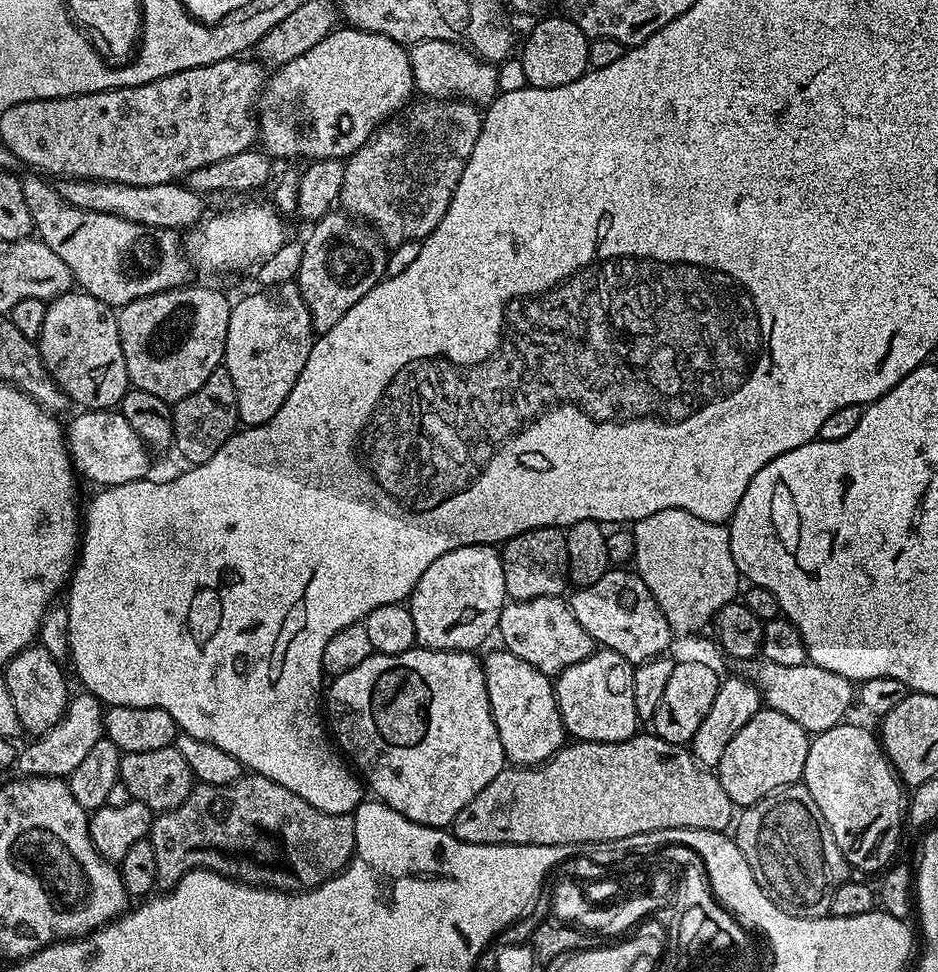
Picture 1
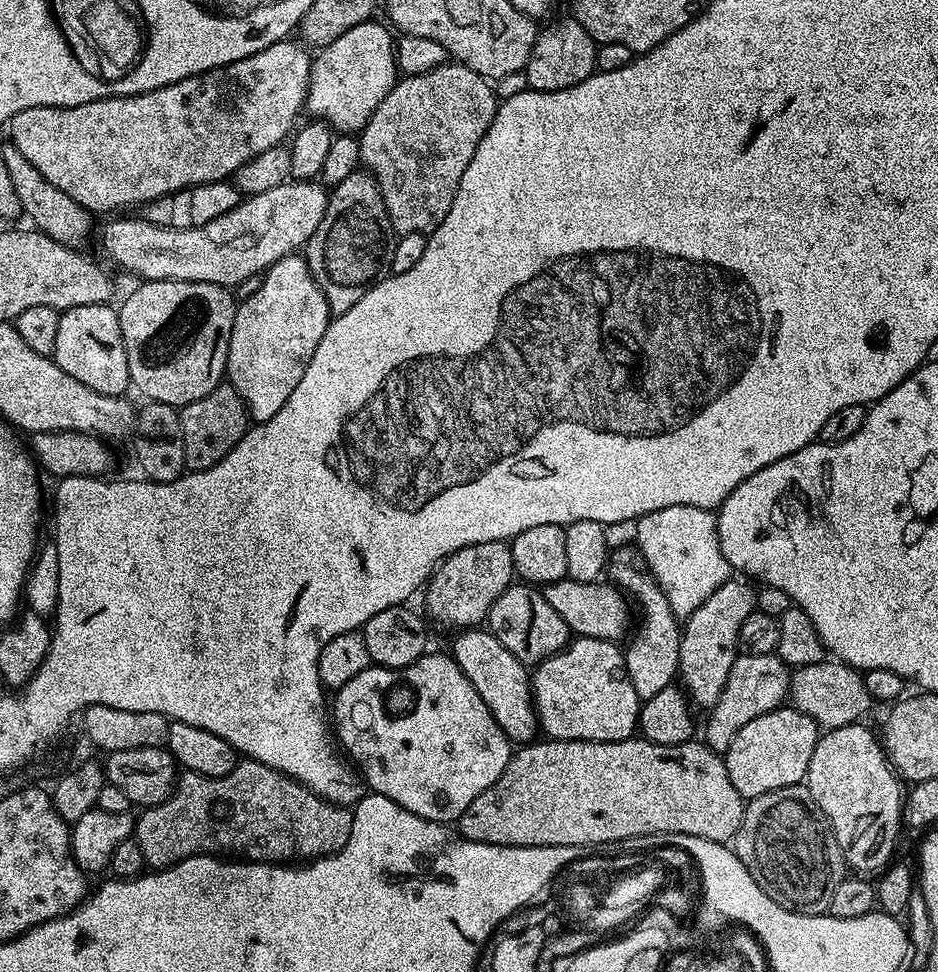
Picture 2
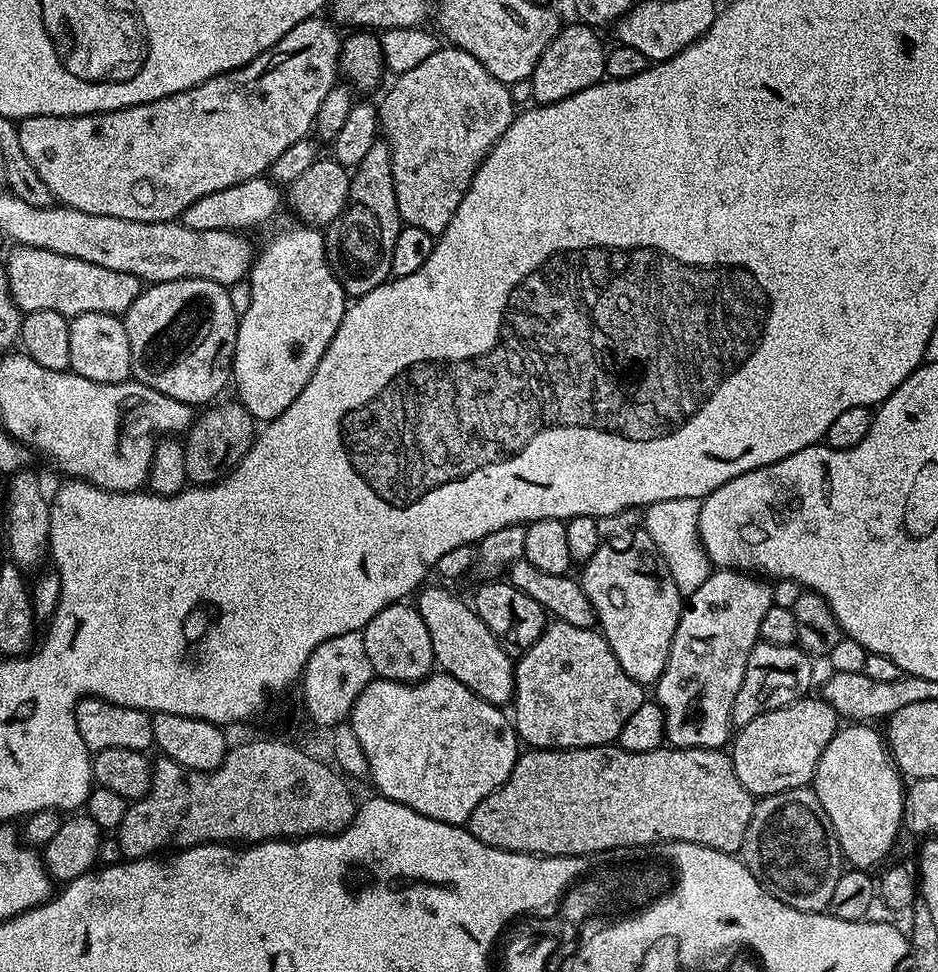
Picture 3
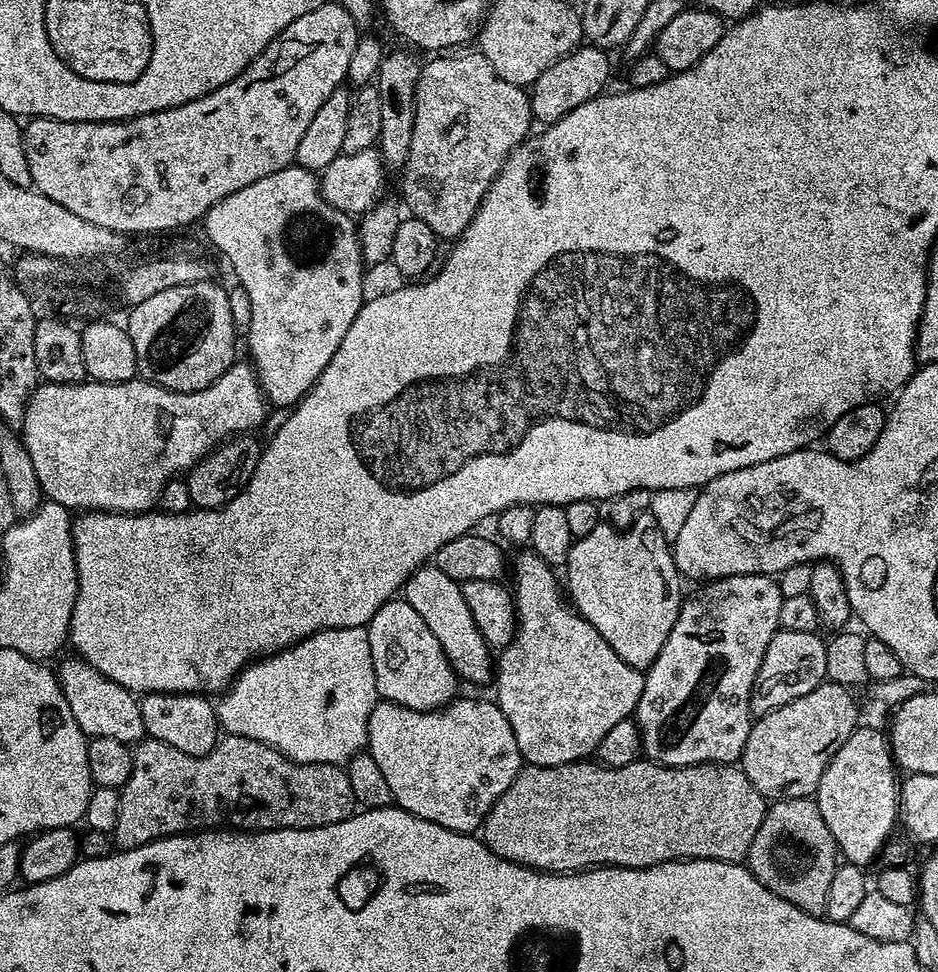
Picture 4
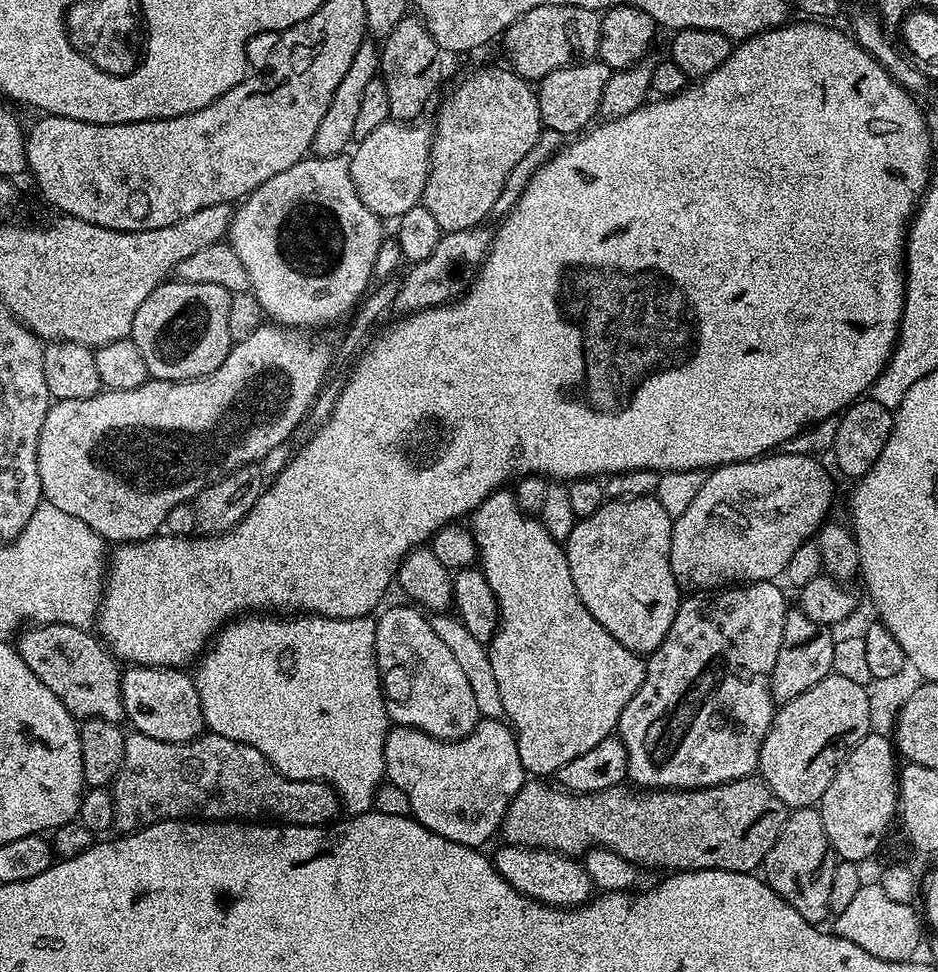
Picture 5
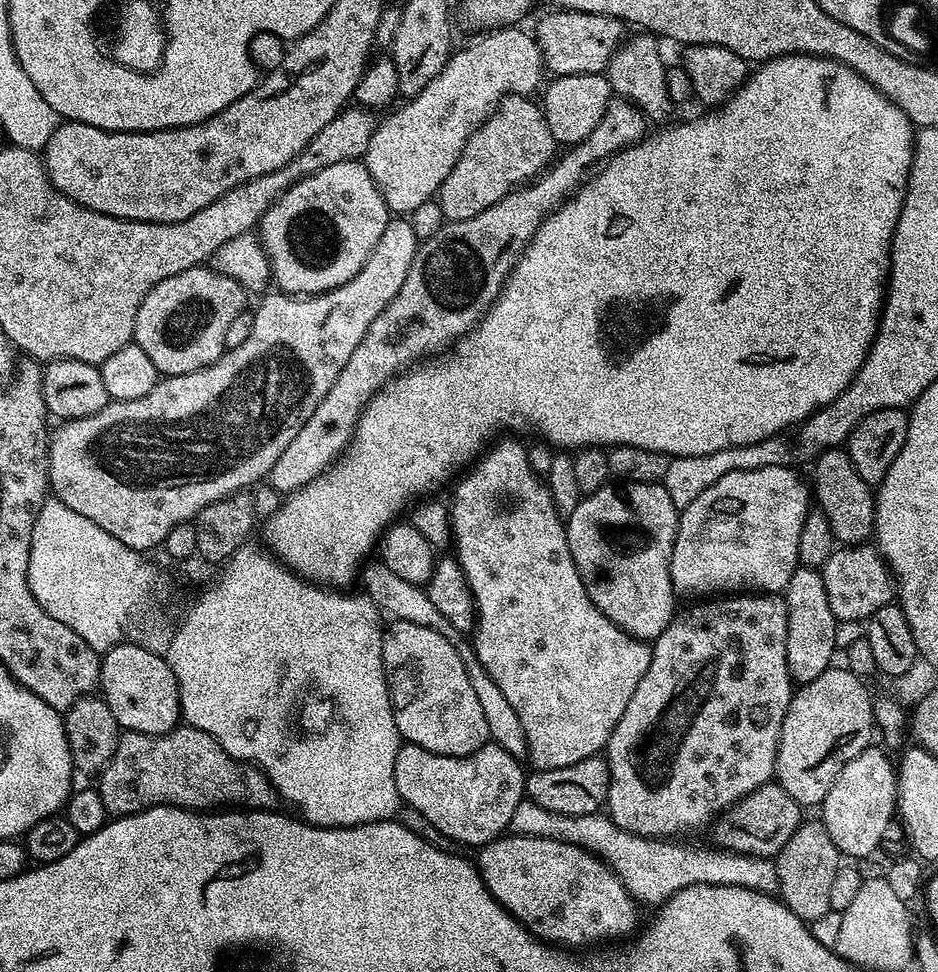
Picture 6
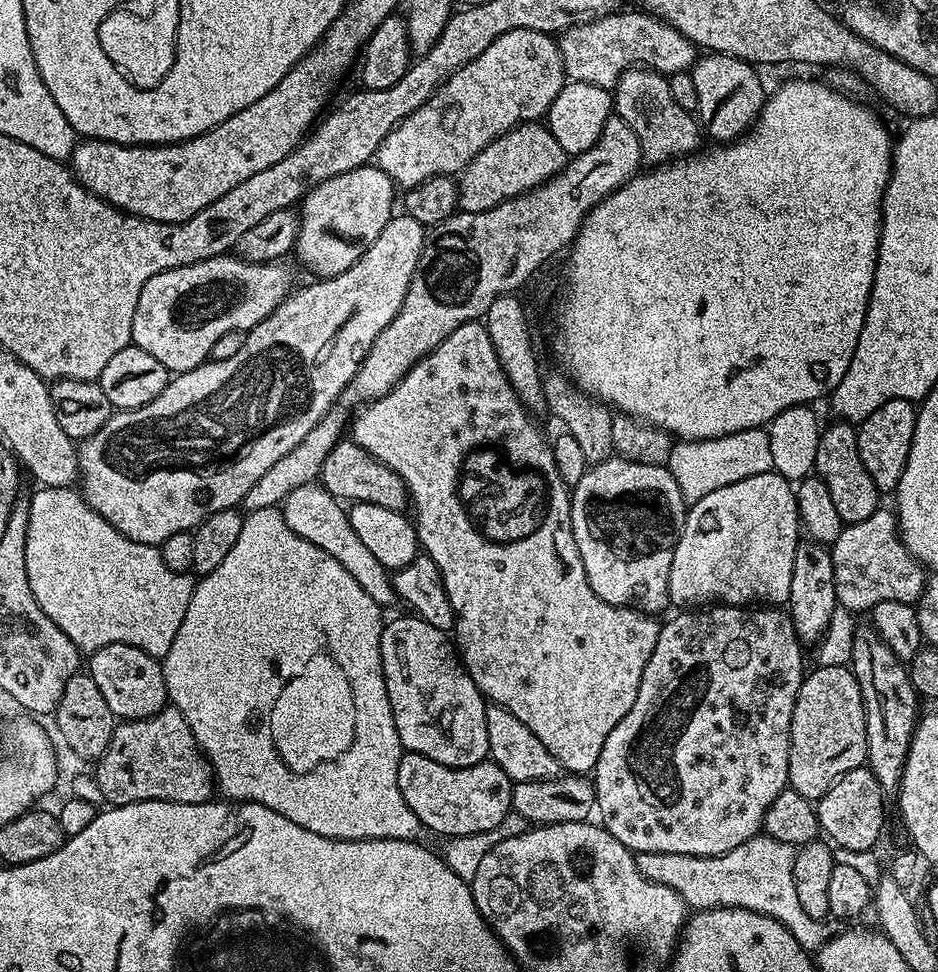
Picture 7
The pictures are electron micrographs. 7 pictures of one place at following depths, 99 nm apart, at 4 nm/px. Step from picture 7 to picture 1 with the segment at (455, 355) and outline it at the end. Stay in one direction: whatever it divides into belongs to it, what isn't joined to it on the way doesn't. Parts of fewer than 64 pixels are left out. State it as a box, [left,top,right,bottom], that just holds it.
[555,648,637,744]

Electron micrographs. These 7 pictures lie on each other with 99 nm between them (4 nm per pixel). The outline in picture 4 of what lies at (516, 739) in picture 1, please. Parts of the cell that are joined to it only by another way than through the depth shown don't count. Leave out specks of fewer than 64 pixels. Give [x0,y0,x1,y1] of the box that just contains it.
[402,562,494,684]

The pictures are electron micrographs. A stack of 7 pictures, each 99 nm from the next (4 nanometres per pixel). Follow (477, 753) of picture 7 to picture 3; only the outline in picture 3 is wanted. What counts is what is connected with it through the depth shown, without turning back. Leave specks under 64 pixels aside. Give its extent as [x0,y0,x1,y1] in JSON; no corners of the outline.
[362,602,434,684]

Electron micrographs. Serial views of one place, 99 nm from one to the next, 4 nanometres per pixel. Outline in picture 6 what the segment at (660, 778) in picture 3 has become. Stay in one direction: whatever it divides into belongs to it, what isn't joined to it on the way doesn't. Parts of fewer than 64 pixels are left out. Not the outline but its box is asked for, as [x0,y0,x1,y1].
[711,782,802,858]

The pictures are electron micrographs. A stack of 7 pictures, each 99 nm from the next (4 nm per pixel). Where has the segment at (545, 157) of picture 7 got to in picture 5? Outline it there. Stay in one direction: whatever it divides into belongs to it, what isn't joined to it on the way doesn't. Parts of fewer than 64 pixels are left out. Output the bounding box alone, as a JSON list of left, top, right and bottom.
[422,68,542,233]

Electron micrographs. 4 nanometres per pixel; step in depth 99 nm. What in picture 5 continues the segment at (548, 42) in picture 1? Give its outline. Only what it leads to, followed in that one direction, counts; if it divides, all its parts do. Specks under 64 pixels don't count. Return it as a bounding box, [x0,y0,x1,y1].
[535,58,613,137]

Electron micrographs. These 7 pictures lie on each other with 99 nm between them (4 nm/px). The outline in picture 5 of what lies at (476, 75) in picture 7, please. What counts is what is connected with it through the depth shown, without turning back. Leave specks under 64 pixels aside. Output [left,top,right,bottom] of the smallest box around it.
[350,122,433,218]

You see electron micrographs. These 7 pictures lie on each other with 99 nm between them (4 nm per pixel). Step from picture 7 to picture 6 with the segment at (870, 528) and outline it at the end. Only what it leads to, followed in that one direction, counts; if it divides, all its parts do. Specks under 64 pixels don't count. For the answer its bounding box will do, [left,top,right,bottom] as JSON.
[819,543,894,622]

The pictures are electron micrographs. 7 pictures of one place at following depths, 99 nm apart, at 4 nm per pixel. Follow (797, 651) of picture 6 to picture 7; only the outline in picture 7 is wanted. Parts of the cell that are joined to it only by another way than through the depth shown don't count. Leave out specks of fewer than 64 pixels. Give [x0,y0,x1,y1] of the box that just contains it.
[787,538,838,646]

